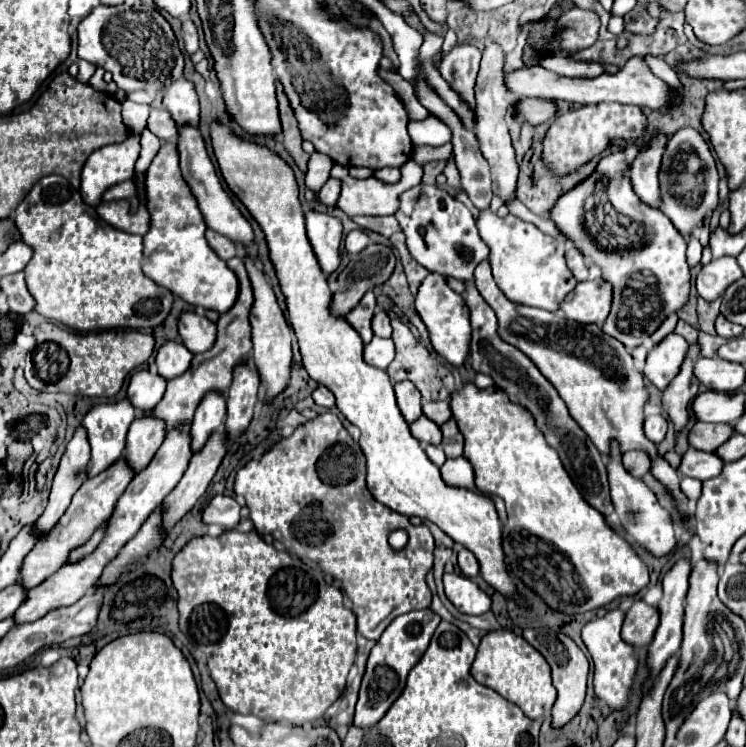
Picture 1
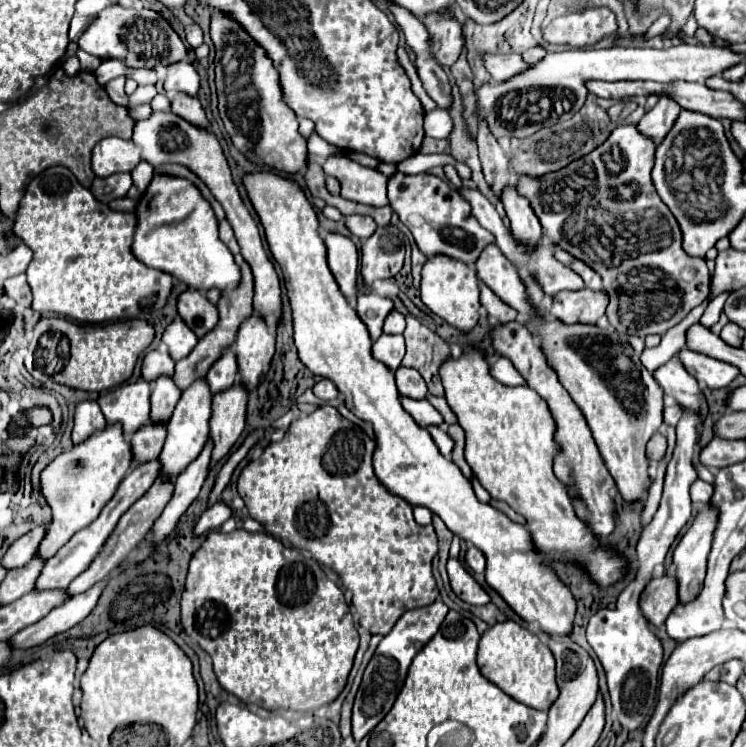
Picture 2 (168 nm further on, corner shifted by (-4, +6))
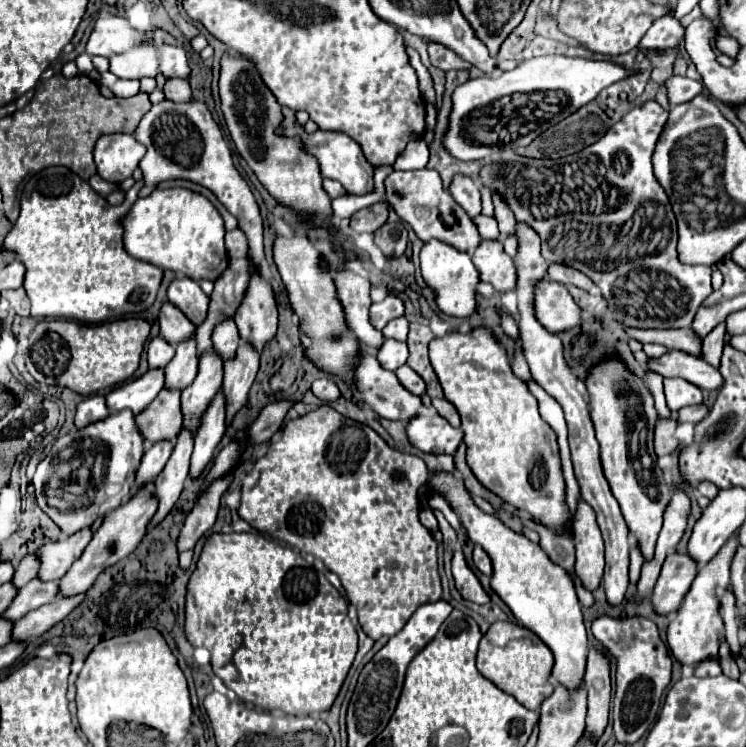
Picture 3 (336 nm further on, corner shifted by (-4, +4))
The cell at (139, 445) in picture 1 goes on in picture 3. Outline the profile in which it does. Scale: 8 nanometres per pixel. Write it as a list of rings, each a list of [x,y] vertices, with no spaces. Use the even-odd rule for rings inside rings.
[[[195,339],[181,343],[175,351],[175,357],[165,367],[165,387],[169,391],[187,389],[197,375],[197,359],[195,359]]]

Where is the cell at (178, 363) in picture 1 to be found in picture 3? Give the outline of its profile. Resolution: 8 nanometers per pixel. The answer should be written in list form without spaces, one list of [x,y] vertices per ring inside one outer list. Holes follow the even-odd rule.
[[[165,301],[161,307],[159,325],[161,325],[161,337],[173,347],[191,339],[191,335],[195,333],[195,325],[169,301]]]

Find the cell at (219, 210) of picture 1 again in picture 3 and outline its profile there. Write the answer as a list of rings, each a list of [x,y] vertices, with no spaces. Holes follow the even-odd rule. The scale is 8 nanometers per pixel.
[[[169,79],[165,83],[163,93],[165,93],[165,99],[169,99],[173,103],[189,103],[193,99],[189,83],[183,79]]]

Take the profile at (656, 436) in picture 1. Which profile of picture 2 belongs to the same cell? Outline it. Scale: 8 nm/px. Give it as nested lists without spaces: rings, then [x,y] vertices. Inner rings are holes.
[[[671,405],[671,407],[665,407],[665,423],[667,425],[677,425],[679,417],[685,413],[685,409],[681,405]]]

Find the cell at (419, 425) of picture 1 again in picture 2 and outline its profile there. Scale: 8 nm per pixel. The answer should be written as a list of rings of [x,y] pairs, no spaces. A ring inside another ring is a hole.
[[[401,395],[401,405],[403,405],[403,409],[415,419],[415,423],[421,425],[421,427],[443,425],[443,417],[439,415],[439,411],[437,411],[435,407],[431,407],[431,405],[427,403],[427,399],[415,401],[415,399],[409,399],[409,397],[403,397],[403,395]]]

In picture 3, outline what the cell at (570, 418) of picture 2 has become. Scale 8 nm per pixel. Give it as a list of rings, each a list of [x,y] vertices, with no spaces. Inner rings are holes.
[[[583,499],[577,501],[571,537],[573,537],[575,549],[577,549],[577,561],[575,561],[577,575],[579,575],[581,583],[589,591],[593,591],[601,583],[601,577],[603,577],[605,541],[599,531],[599,525],[595,521],[593,507]]]

